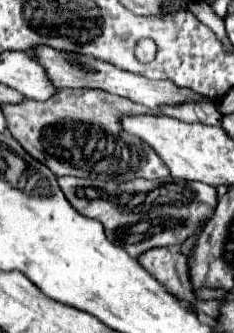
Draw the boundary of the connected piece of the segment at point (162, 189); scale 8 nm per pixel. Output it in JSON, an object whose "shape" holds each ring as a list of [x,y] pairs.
{"shape":[[[58,177],[58,185],[62,189],[62,193],[66,195],[66,199],[70,201],[70,205],[82,213],[84,217],[90,219],[98,219],[104,225],[104,233],[106,237],[122,247],[130,257],[138,257],[148,249],[154,247],[174,247],[184,243],[184,237],[190,237],[200,221],[208,221],[214,213],[214,207],[218,203],[216,197],[216,189],[206,185],[206,183],[198,183],[198,181],[176,181],[172,177],[166,179],[132,179],[132,181],[98,181],[98,179],[80,179],[80,177]]]}

